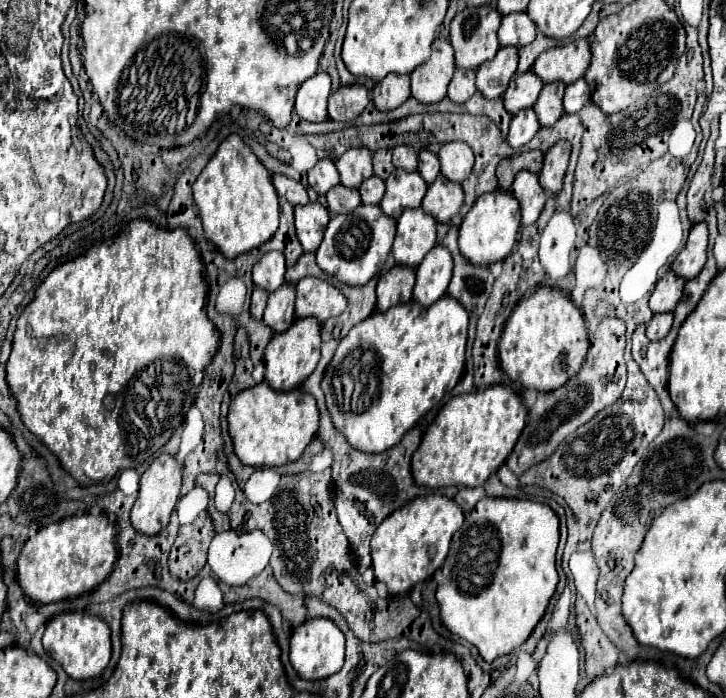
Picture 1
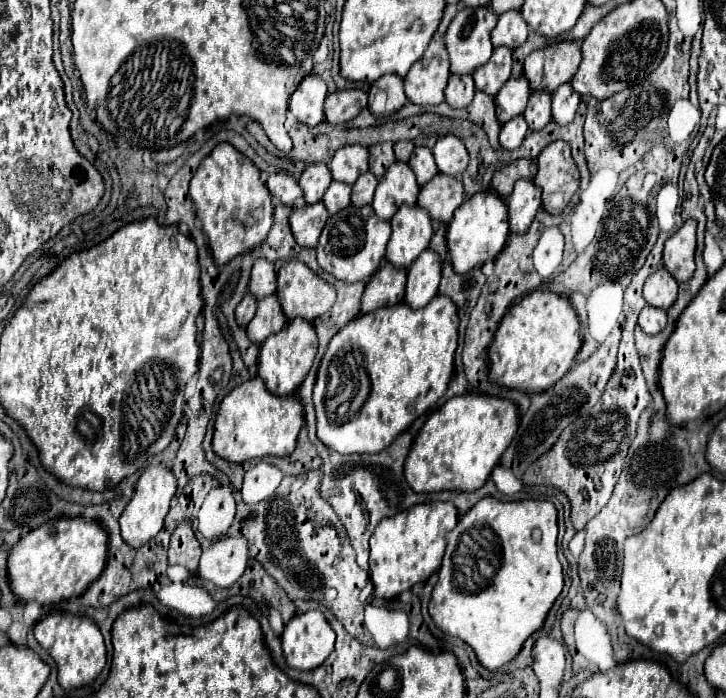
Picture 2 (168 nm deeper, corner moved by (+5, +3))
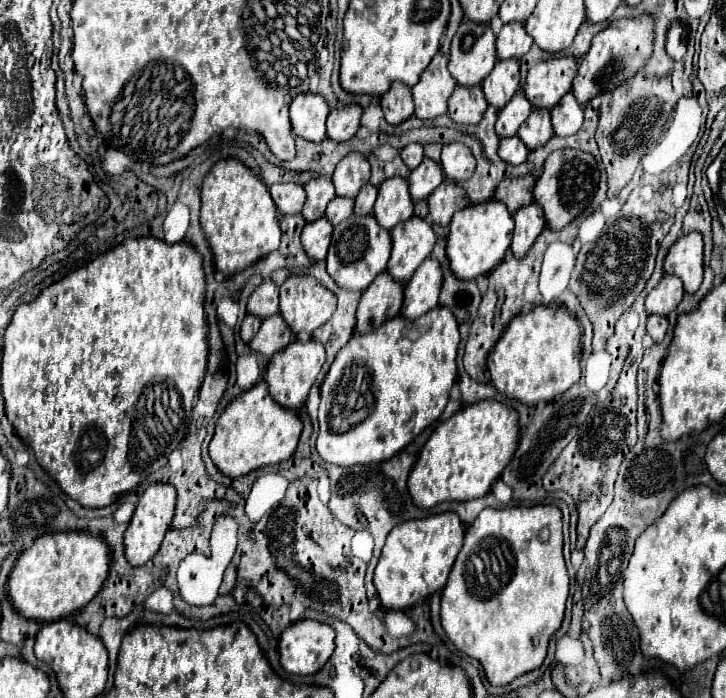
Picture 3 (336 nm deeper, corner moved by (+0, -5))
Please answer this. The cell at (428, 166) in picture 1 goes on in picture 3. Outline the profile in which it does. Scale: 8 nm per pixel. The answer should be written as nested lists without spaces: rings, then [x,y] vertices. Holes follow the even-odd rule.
[[[424,158],[422,164],[416,170],[412,170],[412,174],[408,178],[412,200],[414,202],[426,200],[440,186],[442,180],[444,180],[444,176],[442,176],[440,166],[434,160]]]

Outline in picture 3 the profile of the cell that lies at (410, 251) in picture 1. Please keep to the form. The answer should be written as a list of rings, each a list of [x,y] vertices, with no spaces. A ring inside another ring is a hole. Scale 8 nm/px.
[[[412,216],[406,222],[394,226],[392,256],[388,260],[388,272],[396,282],[406,284],[416,268],[430,256],[436,236],[428,220]]]

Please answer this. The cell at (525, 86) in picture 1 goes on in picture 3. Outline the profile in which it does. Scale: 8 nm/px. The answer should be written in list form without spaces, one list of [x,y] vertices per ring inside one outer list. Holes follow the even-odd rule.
[[[518,92],[498,114],[498,124],[496,124],[496,134],[500,134],[500,138],[506,136],[514,136],[518,132],[518,128],[526,122],[528,114],[532,112],[532,104],[526,100],[526,96],[522,92]]]

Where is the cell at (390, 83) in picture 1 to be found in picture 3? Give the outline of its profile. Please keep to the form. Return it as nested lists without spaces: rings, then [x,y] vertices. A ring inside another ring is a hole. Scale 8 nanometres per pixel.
[[[394,82],[390,90],[380,98],[380,106],[384,110],[384,118],[388,124],[402,124],[414,114],[410,88],[400,82]]]

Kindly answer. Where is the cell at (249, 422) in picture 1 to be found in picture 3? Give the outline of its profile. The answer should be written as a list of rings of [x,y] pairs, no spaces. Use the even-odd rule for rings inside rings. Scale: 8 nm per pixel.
[[[264,380],[256,382],[250,390],[236,396],[216,422],[216,432],[210,440],[210,458],[216,468],[226,476],[244,476],[256,468],[272,466],[288,460],[302,434],[302,422],[296,412],[282,408],[268,394]]]

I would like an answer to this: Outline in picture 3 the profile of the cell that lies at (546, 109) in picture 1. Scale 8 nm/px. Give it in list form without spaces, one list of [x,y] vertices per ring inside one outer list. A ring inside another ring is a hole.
[[[534,108],[532,114],[528,116],[528,120],[520,126],[518,136],[528,146],[528,150],[544,146],[554,136],[554,130],[550,124],[550,112],[546,108],[542,108],[542,110]]]

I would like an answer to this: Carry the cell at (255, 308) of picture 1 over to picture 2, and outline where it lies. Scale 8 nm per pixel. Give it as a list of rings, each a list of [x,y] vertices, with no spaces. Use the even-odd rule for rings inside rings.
[[[245,294],[243,300],[239,302],[239,306],[235,308],[235,318],[237,318],[237,324],[241,328],[247,328],[247,324],[251,322],[251,318],[255,316],[255,308],[257,308],[257,300],[253,294]]]

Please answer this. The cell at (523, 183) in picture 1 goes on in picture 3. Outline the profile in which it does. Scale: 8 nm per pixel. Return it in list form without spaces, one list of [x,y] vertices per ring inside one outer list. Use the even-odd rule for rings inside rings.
[[[532,202],[530,206],[524,206],[514,214],[514,222],[516,222],[516,228],[514,228],[510,250],[516,258],[518,256],[522,258],[530,250],[530,246],[536,242],[538,234],[544,230],[546,220],[544,220],[542,208],[536,202]]]

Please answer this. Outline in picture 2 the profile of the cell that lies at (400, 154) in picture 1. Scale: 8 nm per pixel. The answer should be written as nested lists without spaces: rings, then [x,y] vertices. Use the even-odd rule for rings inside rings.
[[[397,142],[395,144],[395,158],[401,160],[401,162],[407,162],[411,152],[413,152],[413,148],[415,148],[413,142]]]

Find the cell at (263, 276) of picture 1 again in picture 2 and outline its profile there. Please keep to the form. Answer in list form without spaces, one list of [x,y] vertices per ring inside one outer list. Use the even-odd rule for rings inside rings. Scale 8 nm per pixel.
[[[263,258],[255,260],[253,270],[251,270],[251,282],[249,282],[249,292],[257,298],[263,300],[267,294],[273,294],[277,290],[277,272],[275,266]]]

